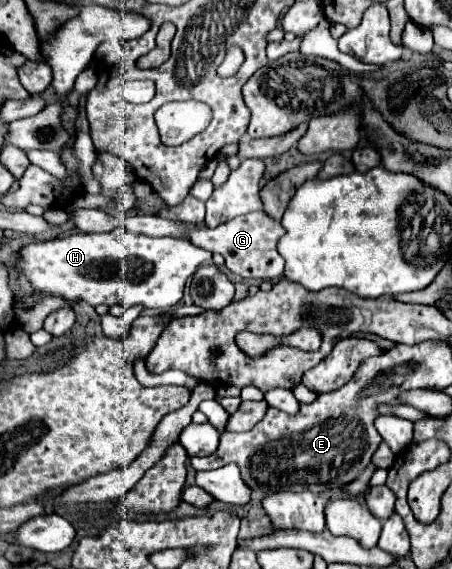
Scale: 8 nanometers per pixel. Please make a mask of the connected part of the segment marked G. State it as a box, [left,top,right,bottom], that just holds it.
[124,211,284,279]

